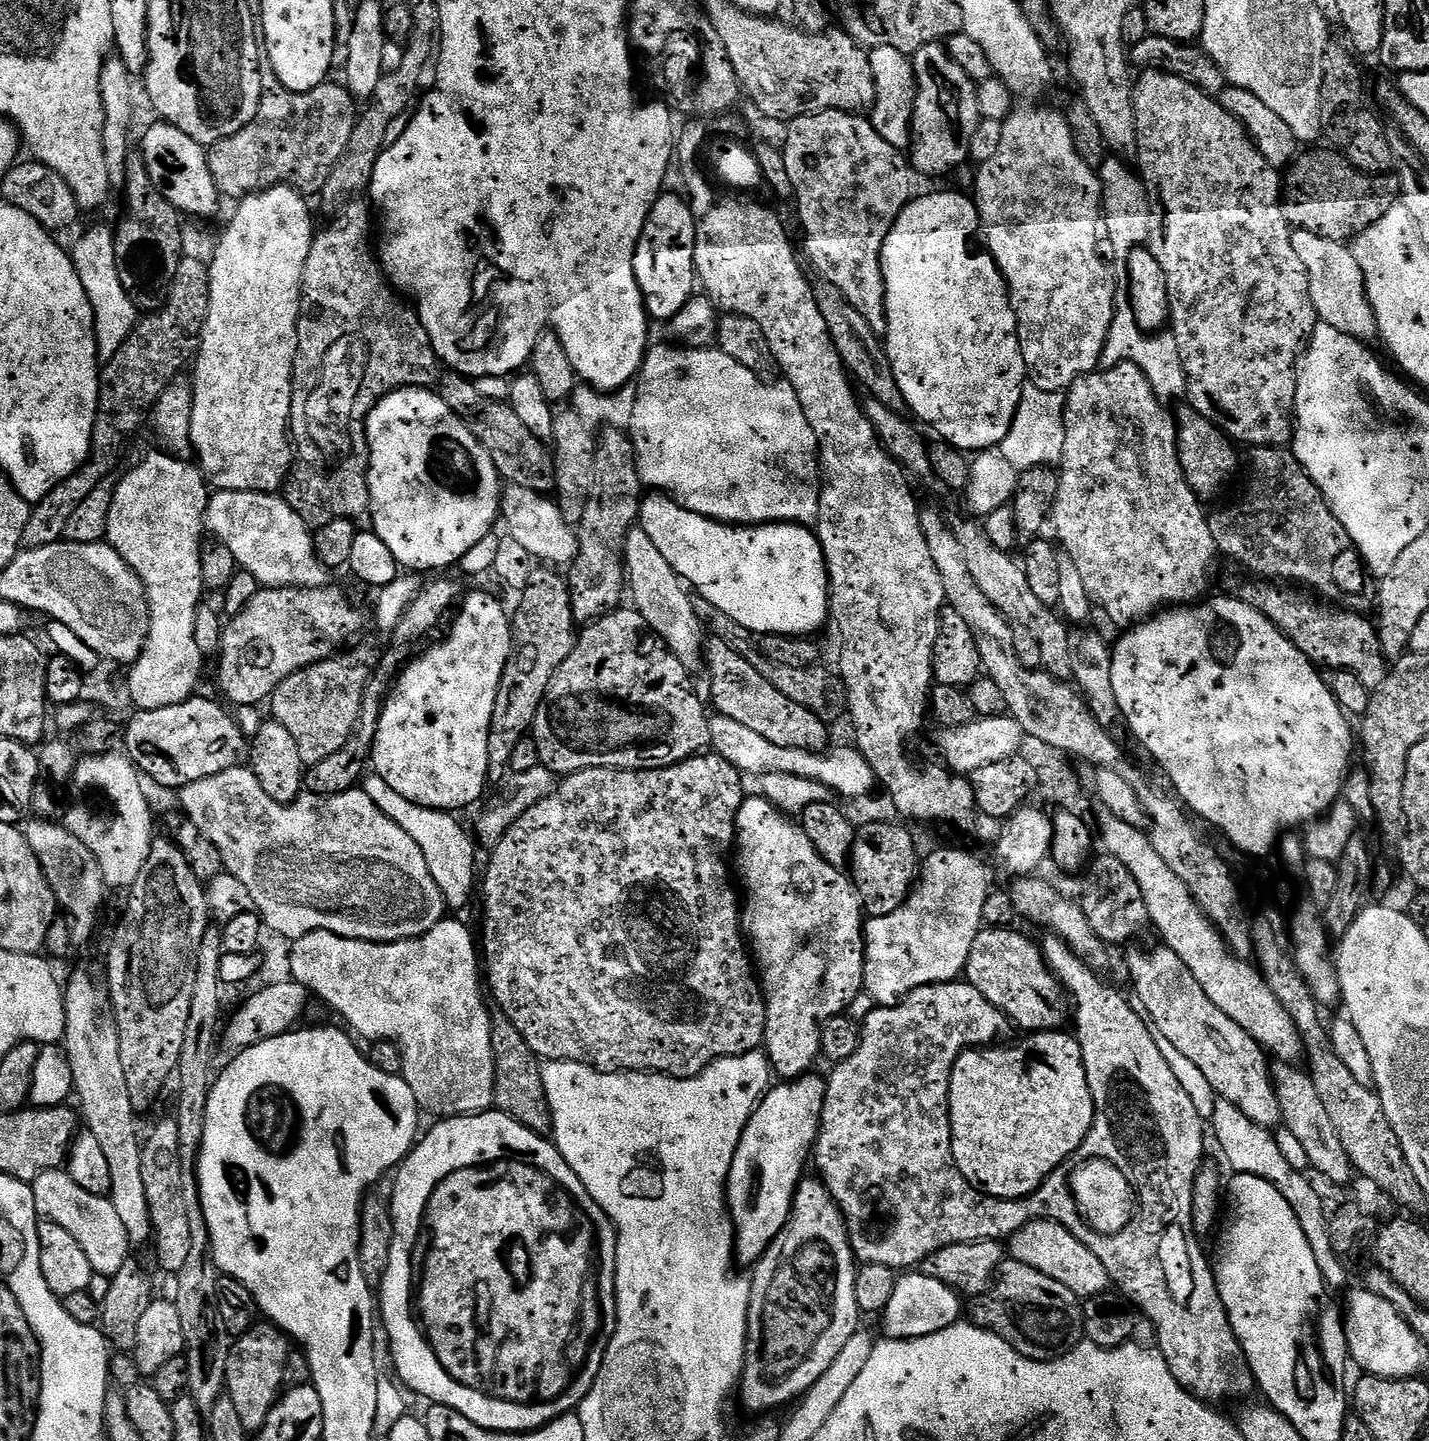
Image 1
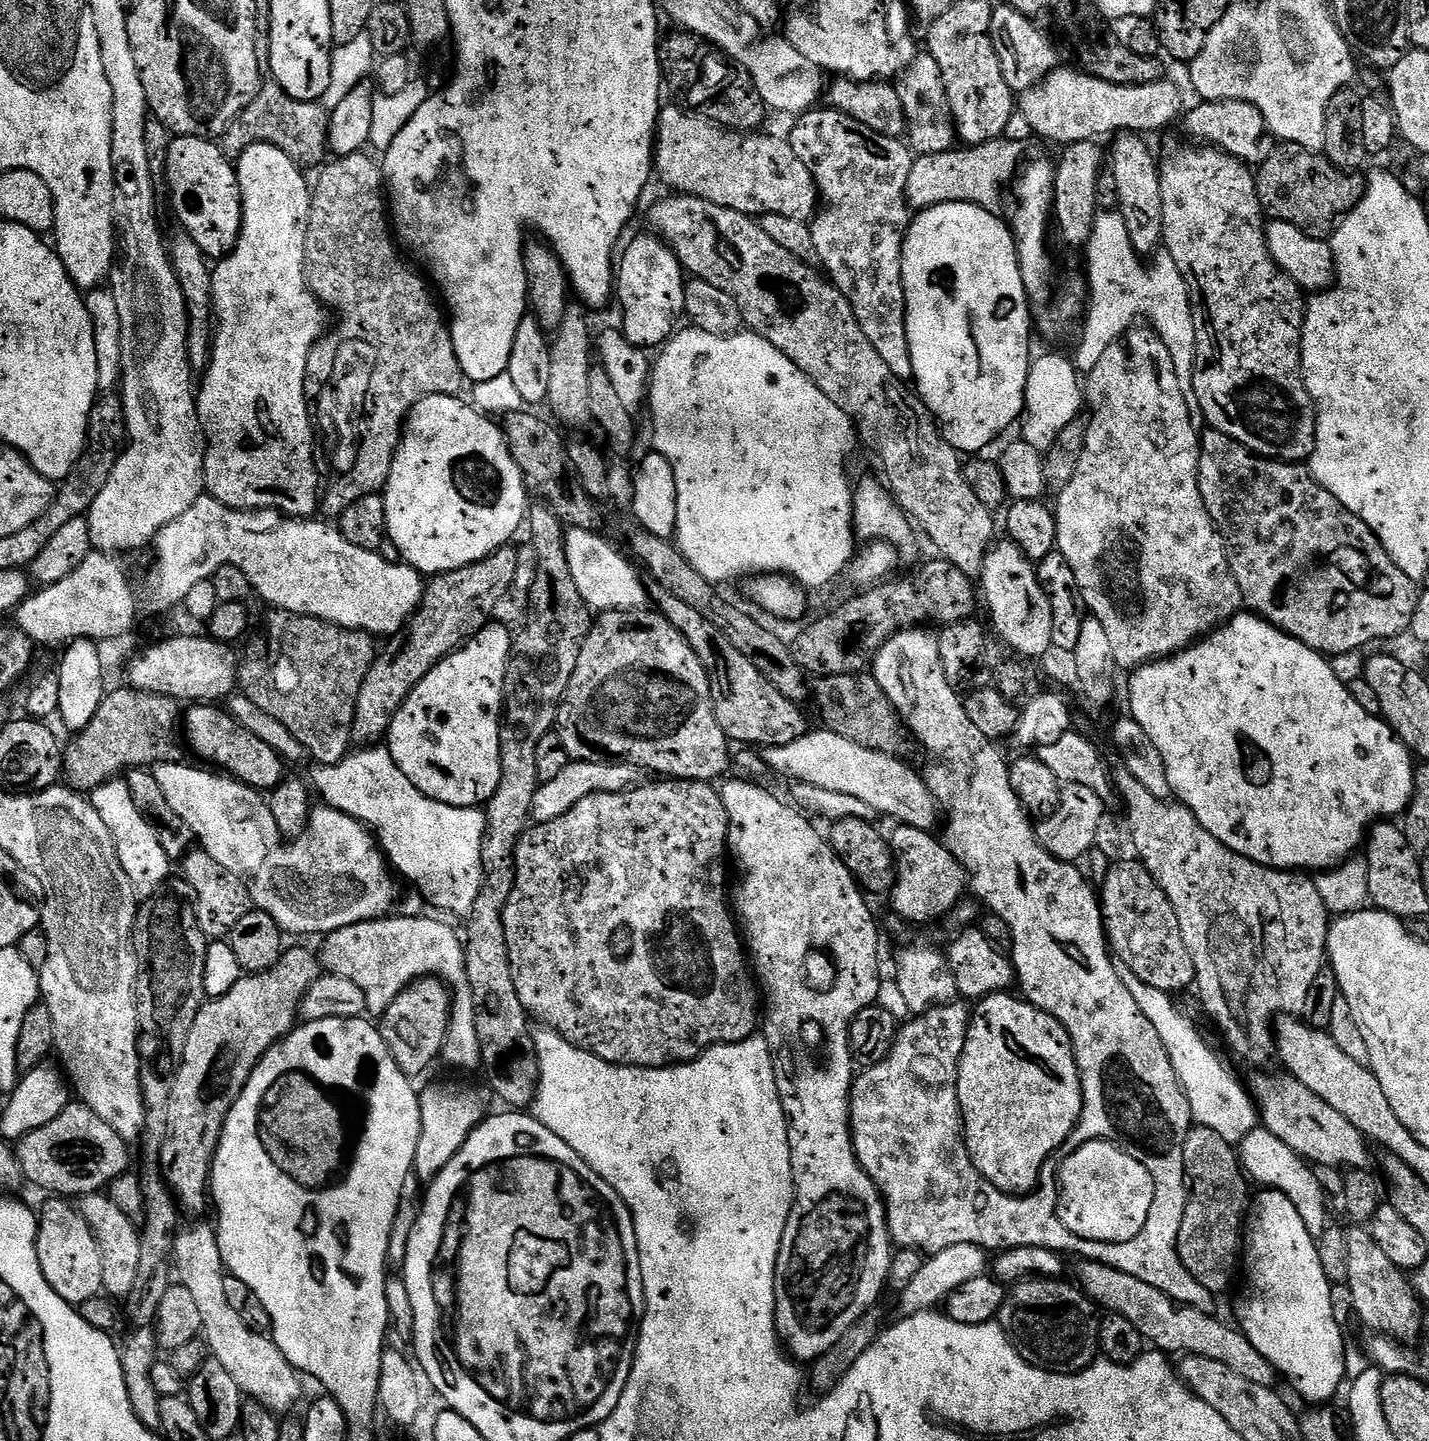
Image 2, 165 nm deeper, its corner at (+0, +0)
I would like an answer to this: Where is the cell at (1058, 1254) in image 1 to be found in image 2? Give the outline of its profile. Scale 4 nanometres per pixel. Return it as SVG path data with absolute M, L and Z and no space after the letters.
M1084 1260L1080 1265L1082 1266L1078 1284L1088 1299L1109 1313L1130 1318L1135 1329L1155 1349L1166 1354L1180 1352L1179 1354L1212 1358L1230 1366L1234 1373L1240 1374L1242 1378L1254 1382L1255 1385L1275 1385L1274 1380L1278 1378L1276 1369L1262 1357L1262 1354L1258 1354L1248 1336L1237 1327L1220 1322L1216 1319L1218 1317L1211 1313L1179 1304L1164 1291L1150 1285L1149 1282L1142 1282L1141 1278L1136 1278L1133 1274L1124 1273L1122 1269L1112 1268L1097 1260Z

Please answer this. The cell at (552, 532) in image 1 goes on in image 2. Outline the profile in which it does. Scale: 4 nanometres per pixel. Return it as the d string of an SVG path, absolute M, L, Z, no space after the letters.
M569 527L565 531L566 556L570 574L582 598L593 611L639 611L650 600L639 569L633 566L601 533Z

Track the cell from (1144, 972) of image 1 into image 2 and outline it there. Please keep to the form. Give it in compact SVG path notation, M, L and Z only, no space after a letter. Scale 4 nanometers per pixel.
M1280 1072L1273 1076L1256 1076L1250 1083L1250 1095L1262 1113L1263 1127L1313 1165L1328 1164L1339 1169L1346 1164L1350 1170L1367 1169L1370 1144L1364 1133L1359 1132L1342 1114L1338 1114L1334 1106L1314 1094L1310 1086L1298 1082L1291 1074Z

